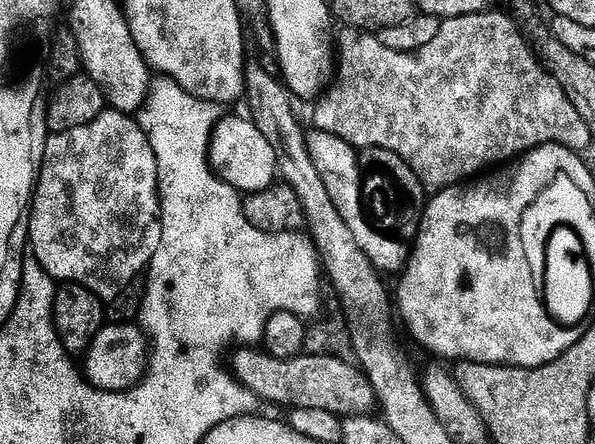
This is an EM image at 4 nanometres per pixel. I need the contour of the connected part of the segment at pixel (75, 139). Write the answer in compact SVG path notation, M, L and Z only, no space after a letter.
M105 110L97 114L97 117L89 124L76 126L65 132L53 132L48 136L49 140L42 144L43 158L38 164L38 179L34 185L30 211L26 216L26 228L28 224L28 240L32 243L32 252L40 263L45 277L65 284L80 284L86 290L90 290L97 298L105 302L116 300L120 291L135 278L143 273L152 262L152 256L158 250L162 242L162 230L160 229L160 187L158 186L158 162L154 150L148 141L148 135L140 129L131 115L127 116L124 110Z

